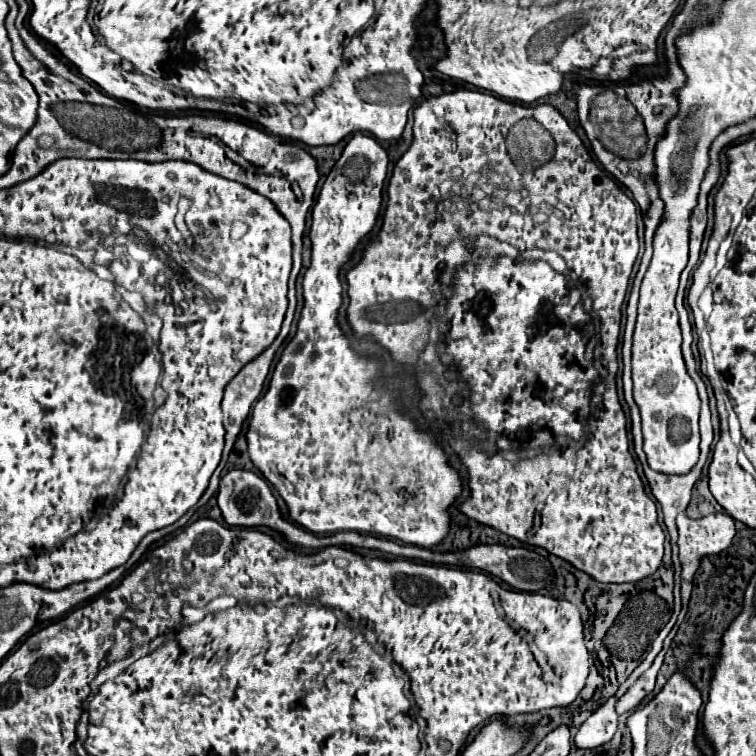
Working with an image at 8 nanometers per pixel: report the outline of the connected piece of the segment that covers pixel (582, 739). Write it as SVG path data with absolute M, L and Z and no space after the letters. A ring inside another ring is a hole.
M616 695L610 697L606 703L602 703L596 711L592 711L592 715L580 725L574 737L576 747L596 749L612 739L618 727L618 715L614 711L614 703L616 703Z

